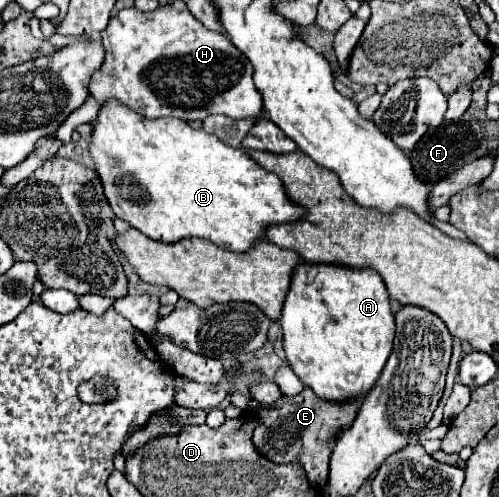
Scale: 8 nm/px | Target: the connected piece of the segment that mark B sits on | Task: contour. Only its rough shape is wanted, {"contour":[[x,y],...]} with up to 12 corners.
{"contour":[[107,102],[89,152],[117,218],[245,252],[305,218],[277,174]]}

